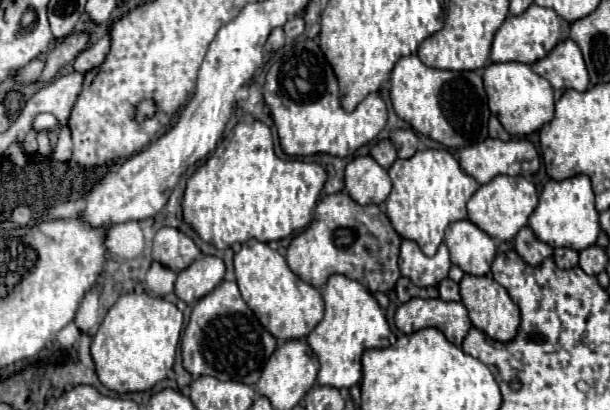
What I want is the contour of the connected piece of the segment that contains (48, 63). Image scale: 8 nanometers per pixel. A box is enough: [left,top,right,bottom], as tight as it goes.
[38,32,88,82]

